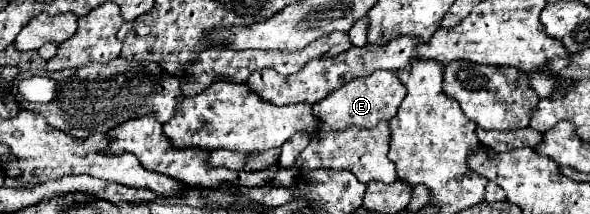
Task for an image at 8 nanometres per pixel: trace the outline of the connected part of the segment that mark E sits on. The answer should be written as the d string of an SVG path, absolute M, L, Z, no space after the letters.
M375 71L369 77L361 77L355 81L349 81L343 85L343 89L337 89L331 93L331 97L325 97L313 107L313 113L317 121L321 123L323 131L345 131L349 127L375 127L379 121L389 121L395 117L401 101L405 99L405 85L399 81L397 73L387 71Z

